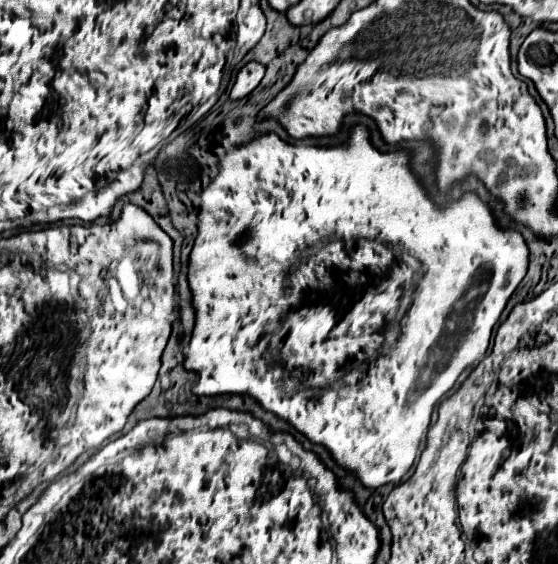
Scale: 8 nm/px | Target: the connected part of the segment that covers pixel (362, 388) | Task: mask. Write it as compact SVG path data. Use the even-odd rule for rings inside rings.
M354 126L354 128L352 128L352 134L350 134L350 138L348 138L348 142L346 142L346 144L344 144L344 146L338 146L338 148L318 148L318 146L306 146L306 144L290 144L290 142L284 142L284 140L280 140L280 138L278 138L278 136L274 136L274 134L270 134L270 136L262 136L262 138L258 138L258 140L254 140L254 142L250 142L250 144L246 144L246 146L240 146L240 148L236 148L236 150L234 150L234 152L232 152L232 154L228 154L228 156L224 156L224 158L222 158L222 164L220 164L220 174L218 174L218 176L216 176L216 178L214 178L214 180L212 180L212 182L210 182L210 184L208 184L208 186L206 186L206 188L204 188L204 192L202 192L202 210L200 210L200 214L198 214L198 236L196 236L196 242L194 242L194 248L192 248L192 254L190 254L190 274L188 274L188 282L190 282L190 290L192 290L192 294L194 294L194 310L196 310L196 326L194 326L194 332L192 332L192 340L190 340L190 342L189 342L189 345L188 345L188 346L187 346L187 347L186 347L186 348L185 348L185 350L184 350L184 355L185 355L185 361L184 361L184 366L186 366L186 368L188 368L188 370L196 370L196 372L198 372L198 374L200 374L200 378L198 378L198 382L196 382L196 386L194 386L194 388L192 388L192 390L194 390L194 392L196 392L196 394L198 394L198 396L216 396L216 394L248 394L248 396L252 396L252 398L256 398L256 400L258 400L258 402L260 402L260 404L262 404L262 406L264 406L264 408L266 408L266 410L270 410L270 412L274 412L274 414L278 414L278 416L280 416L280 418L284 418L284 420L288 420L288 422L290 422L290 424L292 424L292 426L294 426L294 428L296 428L296 430L298 430L298 432L302 432L302 434L304 434L304 436L306 436L306 438L308 438L308 440L310 440L310 442L316 442L316 444L322 444L322 446L326 446L326 448L328 448L328 450L330 450L330 454L332 454L332 456L334 456L334 460L336 460L336 462L338 462L338 464L340 464L340 466L344 466L344 468L350 468L350 470L352 470L352 472L356 472L356 476L358 476L358 478L360 478L360 480L362 480L362 484L364 484L364 486L368 486L368 488L372 488L372 490L374 490L374 488L378 488L378 486L382 486L382 484L388 484L388 482L394 482L394 484L398 484L398 482L400 482L400 480L402 480L402 476L404 476L404 474L406 474L406 472L408 472L408 470L410 470L410 466L412 466L412 462L414 462L414 458L416 458L416 452L418 452L418 446L420 446L420 440L422 440L422 434L424 434L424 432L426 432L426 430L428 430L428 426L430 426L430 416L432 416L432 410L434 410L434 406L436 406L436 402L438 402L438 400L440 400L440 398L442 398L442 396L444 396L444 394L446 394L446 392L448 392L448 390L450 390L450 388L452 388L452 386L454 386L454 382L456 382L456 380L458 380L458 376L460 376L460 372L462 372L462 370L464 370L464 368L468 368L468 366L470 366L470 364L476 364L476 362L480 362L480 360L482 360L482 358L484 358L484 354L486 354L486 350L488 350L488 344L490 344L490 336L492 336L492 328L494 328L494 324L496 324L496 322L498 322L498 318L500 318L500 314L502 314L502 310L504 310L504 306L506 306L506 302L508 302L508 298L510 298L510 296L512 296L512 292L514 292L514 290L516 290L516 286L518 286L518 284L520 284L520 280L522 280L522 278L524 278L524 274L526 274L526 268L528 268L528 246L526 246L526 242L524 242L524 238L522 238L522 234L520 234L520 232L518 232L518 230L502 230L502 228L498 228L498 226L496 226L496 224L494 224L494 218L492 218L492 212L490 212L490 208L488 208L488 206L486 206L486 204L484 204L484 202L482 202L482 200L480 200L480 198L476 198L476 196L474 196L474 194L466 194L466 196L464 196L464 198L462 198L462 200L458 200L458 202L454 202L454 204L448 204L448 206L446 206L446 208L438 208L438 206L436 206L436 204L434 204L434 202L432 202L432 200L430 200L430 198L428 198L428 194L426 194L426 192L424 192L424 190L422 190L422 188L420 188L420 184L418 184L418 182L416 182L416 180L414 180L414 176L412 176L412 172L410 172L410 168L408 168L408 154L406 154L406 152L396 152L396 154L382 154L382 152L378 152L378 150L376 150L376 148L374 148L374 146L372 146L372 144L370 144L370 140L368 140L368 130L366 130L366 128L364 128L364 126ZM240 236L248 236L248 240L244 240L244 244L238 244L238 238L240 238ZM360 237L373 237L373 238L378 238L378 240L380 240L380 241L384 241L384 242L386 242L386 243L389 243L389 244L374 244L374 240L370 240L370 238L360 238ZM306 250L310 250L310 251L311 251L311 252L312 252L312 253L316 253L316 252L318 252L318 250L320 250L320 251L319 251L319 252L318 252L318 254L316 254L316 256L308 256L308 258L304 258L304 260L300 260L300 262L298 262L298 256L300 256L300 254L302 254L302 252L306 252ZM413 280L414 280L414 284L415 284L415 287L416 287L416 290L414 290L414 302L412 302L412 306L410 306L410 308L408 308L408 310L406 310L406 316L404 316L404 320L402 320L402 319L403 319L403 315L402 315L402 314L397 314L397 313L398 313L398 312L399 312L399 309L400 309L400 307L399 307L399 305L398 305L398 299L399 299L399 298L400 298L400 297L401 297L401 296L402 296L402 292L404 292L404 290L409 290L409 289L411 289L411 290L413 290L413 288L414 288L414 285L413 285ZM384 324L400 324L400 336L398 336L398 338L396 338L396 340L394 340L394 344L392 344L392 346L390 346L390 352L388 352L388 354L386 354L386 356L374 356L374 348L380 348L380 340L378 340L378 336L380 336L380 332L382 332L382 328L384 328ZM268 327L269 327L269 328L271 328L271 331L270 331L270 332L263 332L263 330L266 330L266 328L268 328ZM267 344L268 344L268 349L267 349L267 356L266 356L266 357L265 357L265 354L266 354L266 353L265 353L265 351L264 351L264 355L263 355L263 357L264 357L264 358L267 358L267 359L268 359L268 362L269 362L269 365L270 365L270 366L268 366L268 364L266 364L266 362L264 362L264 360L262 360L262 356L260 356L260 354L258 354L258 353L257 353L257 352L258 352L258 351L257 351L257 350L258 350L258 349L257 349L257 348L258 348L258 346L260 346L260 347L261 347L261 346L262 346L262 347L263 347L263 348L264 348L264 350L266 350L266 347L267 347ZM328 360L338 360L338 366L334 366L334 364L332 364L332 362L328 362ZM368 360L370 360L370 364L368 364L368 368L366 368L366 370L364 370L364 372L360 372L360 374L358 374L358 376L350 376L350 378L344 378L344 370L346 370L346 368L348 368L348 366L350 366L350 364L356 364L356 362L368 362ZM286 370L288 370L288 372L292 372L292 374L296 374L296 376L302 376L302 374L304 374L304 376L306 376L306 374L308 374L308 372L306 372L306 370L308 370L308 371L311 371L311 372L320 372L320 374L314 374L314 384L312 384L312 386L318 386L318 388L322 388L322 392L318 392L318 396L310 396L310 398L306 398L306 396L304 396L304 394L300 394L300 392L288 392L288 390L286 390L286 382L284 382L284 374L286 374Z

